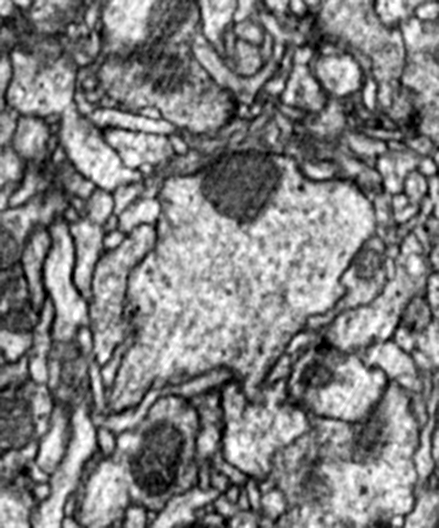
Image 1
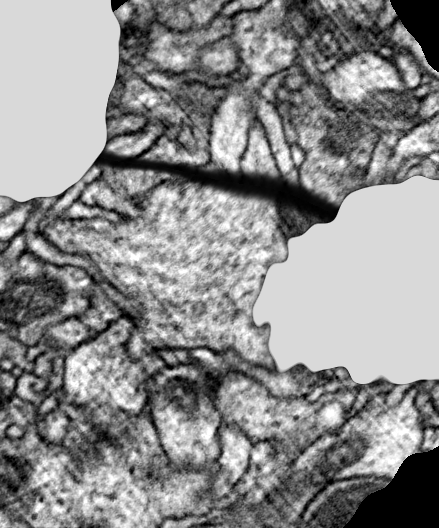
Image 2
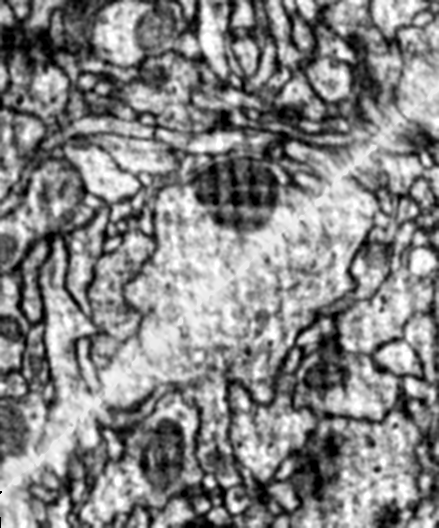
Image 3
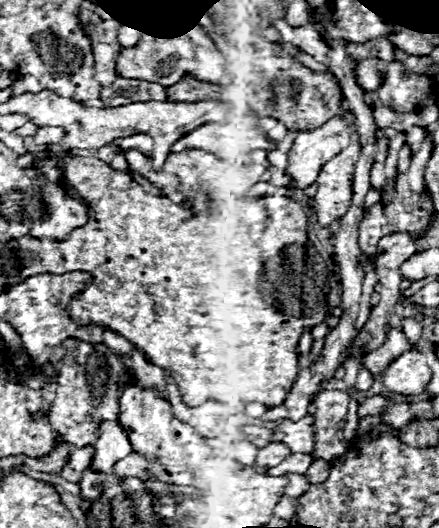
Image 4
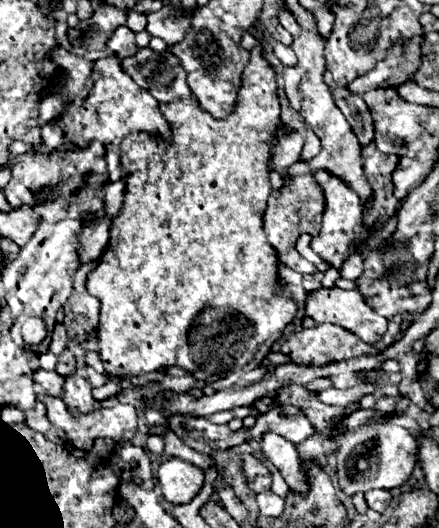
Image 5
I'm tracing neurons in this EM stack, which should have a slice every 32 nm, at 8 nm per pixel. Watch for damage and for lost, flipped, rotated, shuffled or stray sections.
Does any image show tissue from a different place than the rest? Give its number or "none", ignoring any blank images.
none

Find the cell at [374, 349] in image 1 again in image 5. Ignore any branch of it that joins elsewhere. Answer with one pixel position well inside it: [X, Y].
[19, 222]

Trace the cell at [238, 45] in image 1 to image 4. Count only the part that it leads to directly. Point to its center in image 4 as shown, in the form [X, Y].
[436, 295]

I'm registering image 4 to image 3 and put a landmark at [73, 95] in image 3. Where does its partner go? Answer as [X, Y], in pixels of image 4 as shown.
[399, 118]

